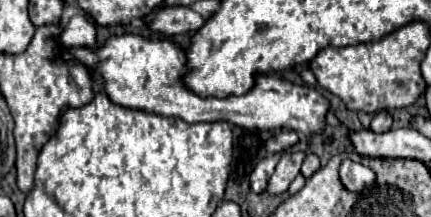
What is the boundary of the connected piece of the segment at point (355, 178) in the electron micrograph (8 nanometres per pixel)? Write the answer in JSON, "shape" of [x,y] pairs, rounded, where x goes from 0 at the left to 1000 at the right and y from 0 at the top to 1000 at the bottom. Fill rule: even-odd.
{"shape":[[[798,733],[794,770],[789,770],[789,825],[794,825],[794,843],[798,843],[803,871],[812,871],[812,880],[840,880],[845,862],[863,853],[872,816],[868,816],[863,779],[845,770],[840,751],[821,751],[812,733]]]}

